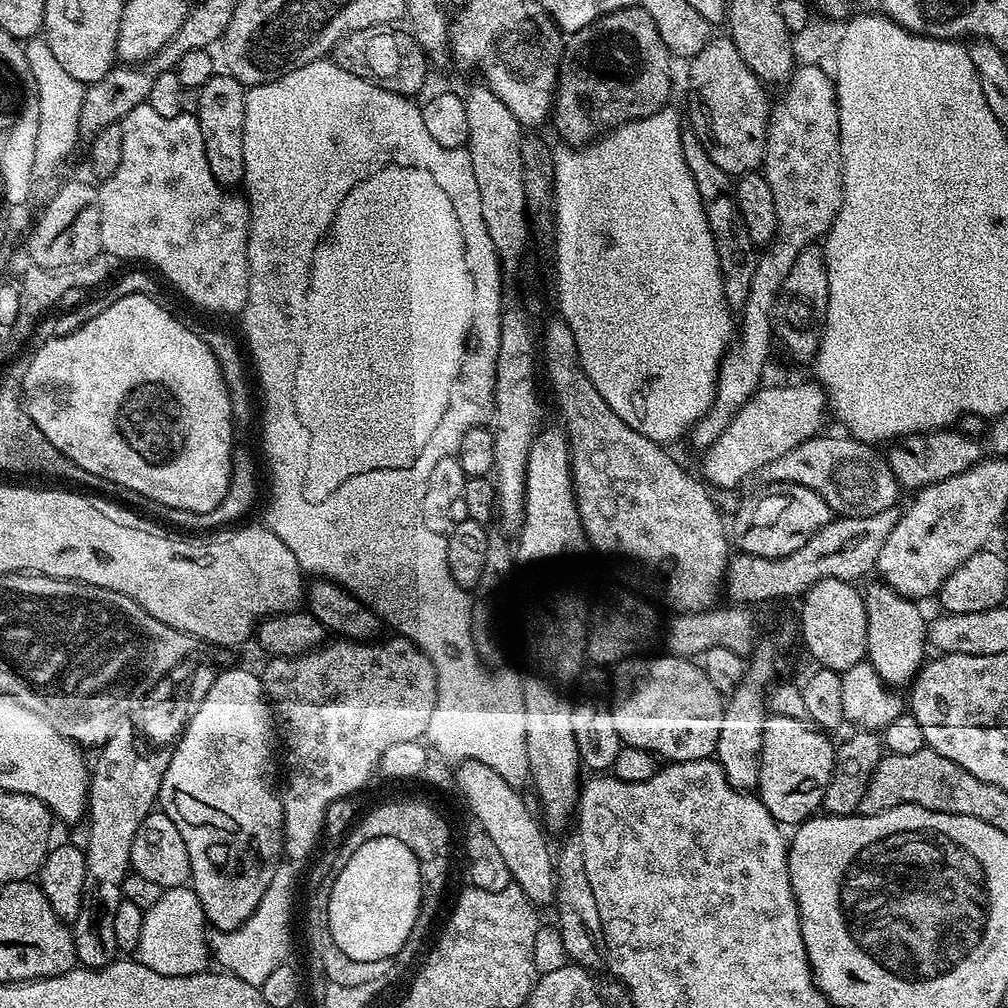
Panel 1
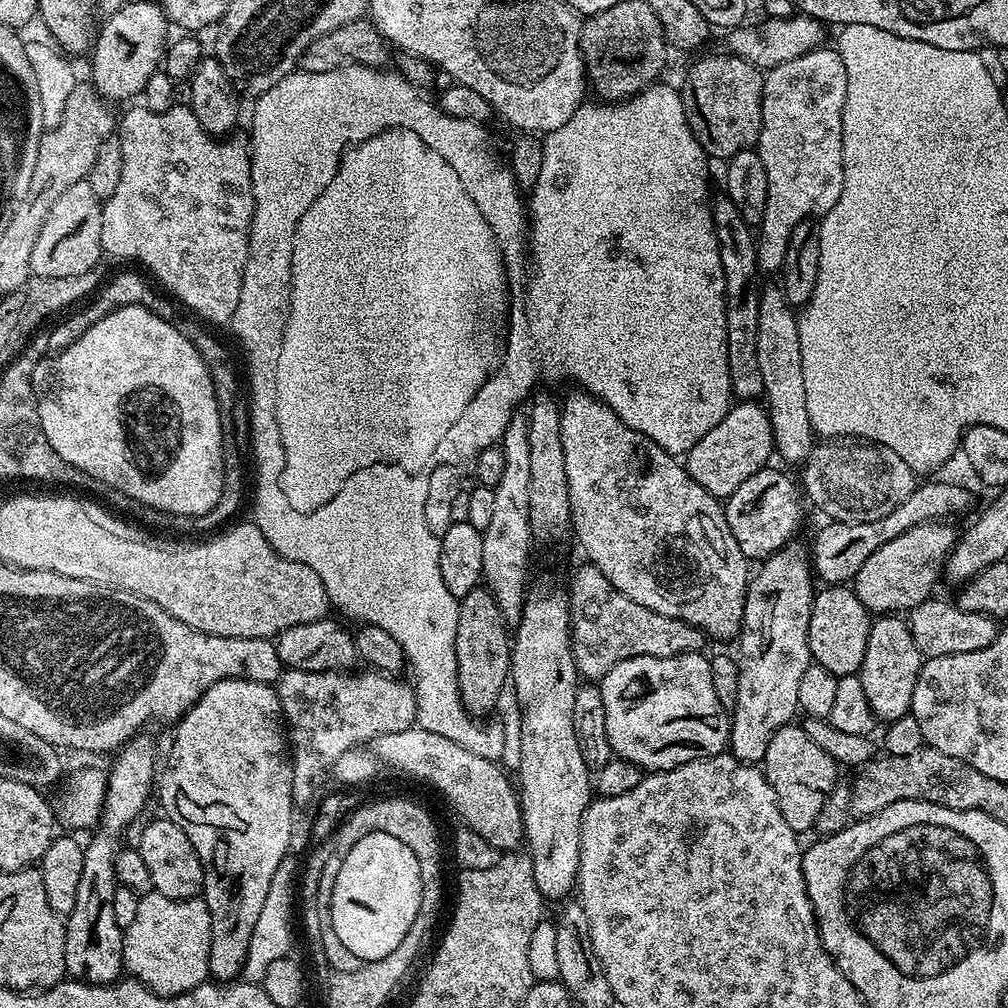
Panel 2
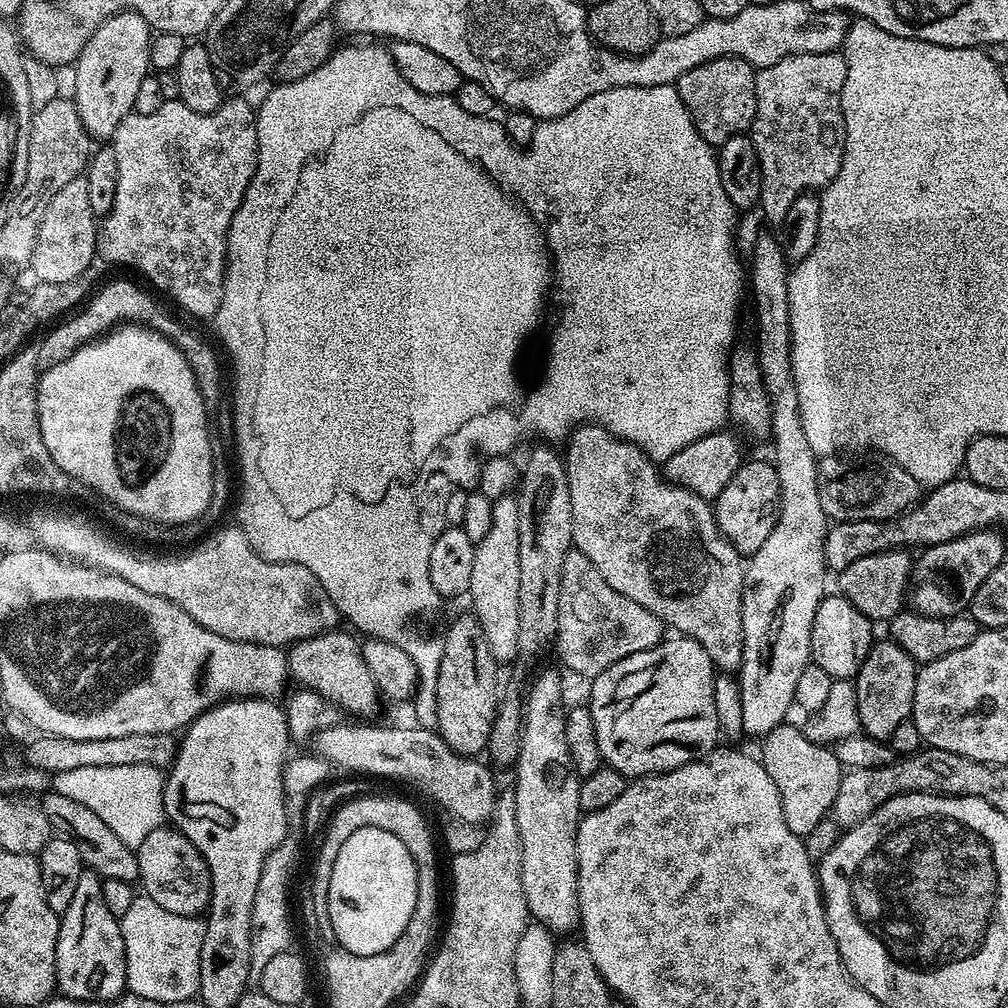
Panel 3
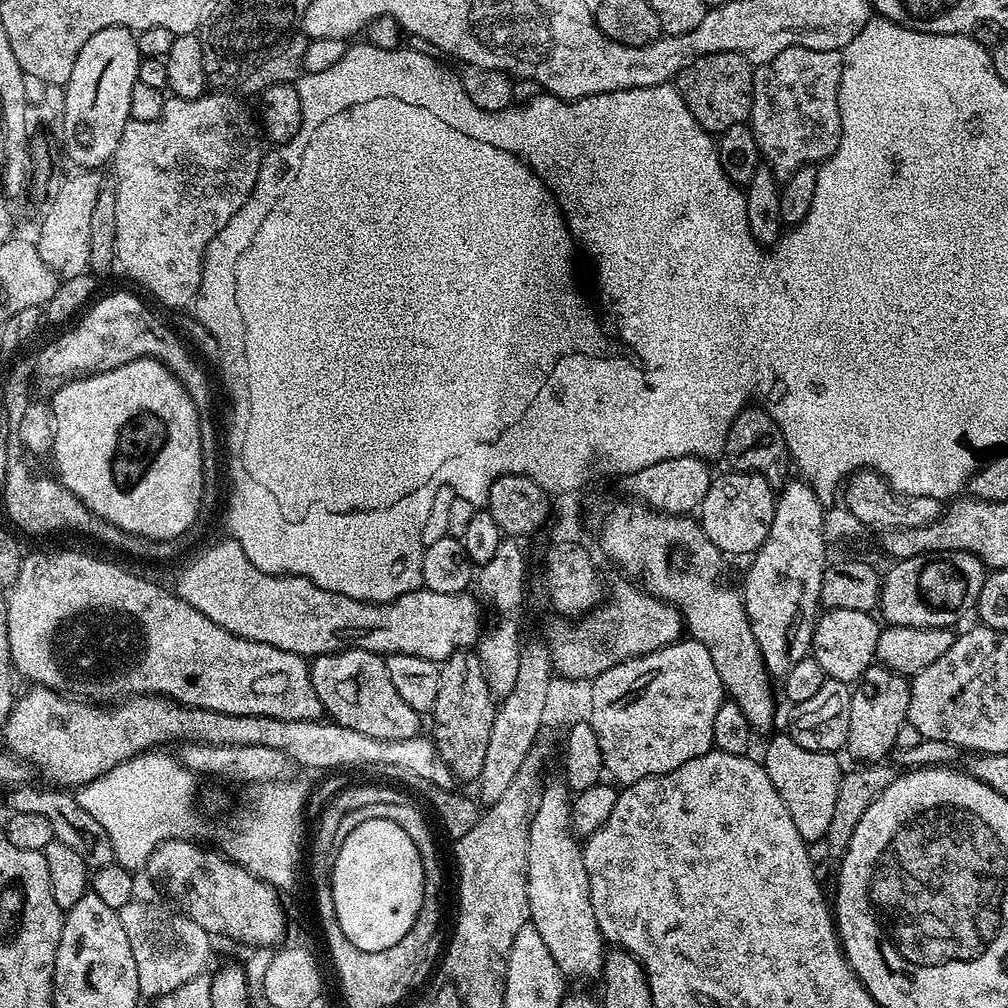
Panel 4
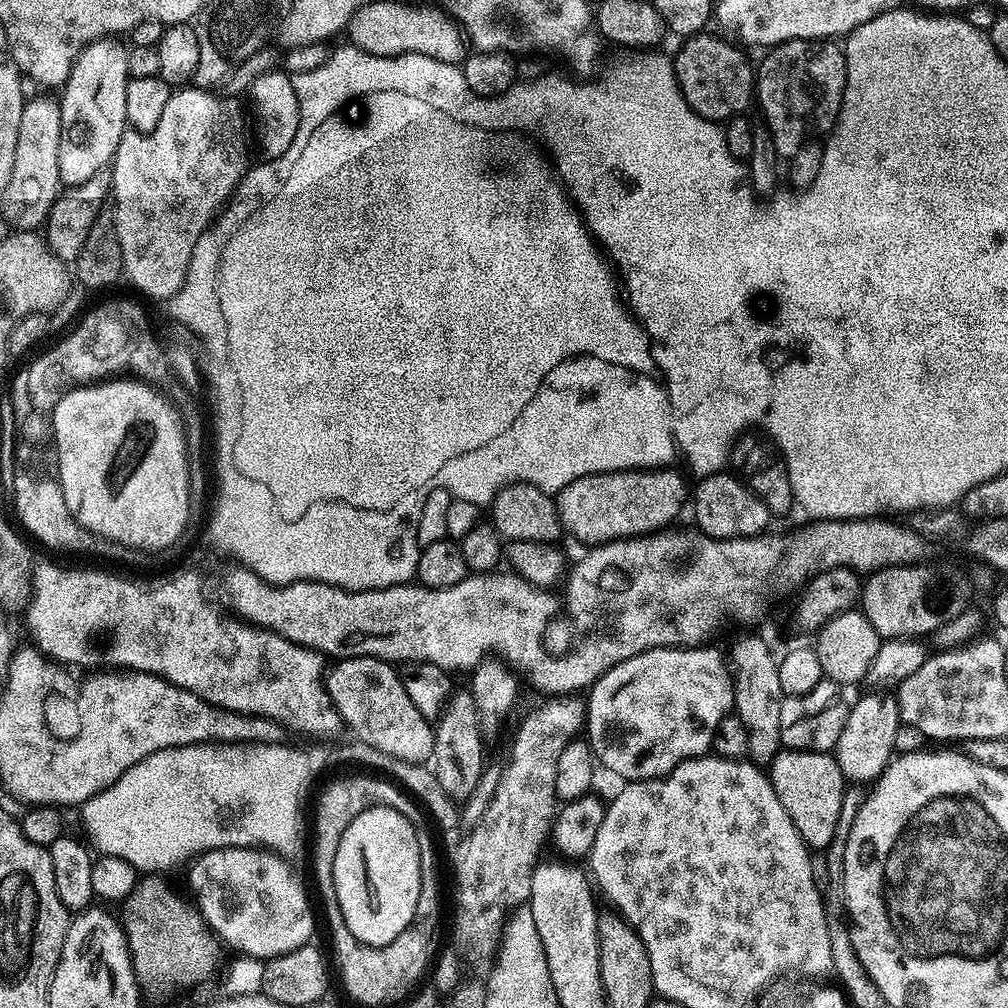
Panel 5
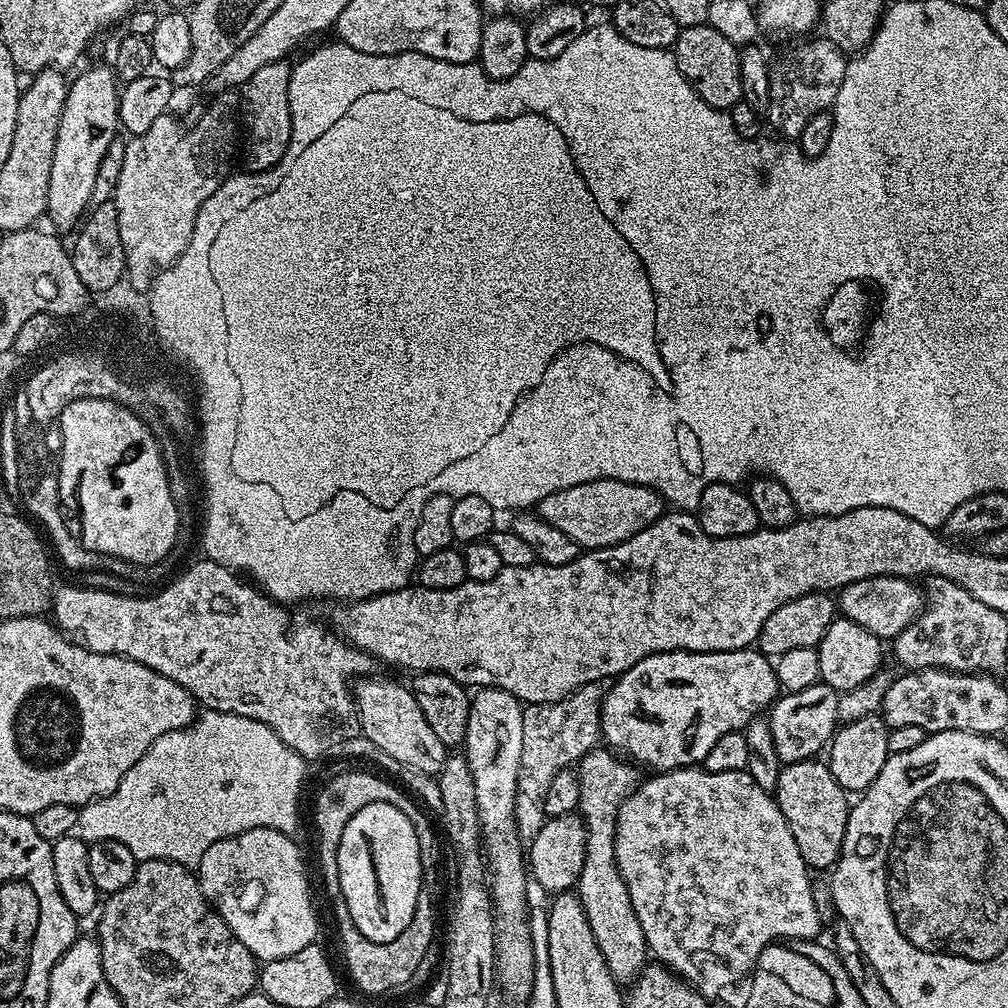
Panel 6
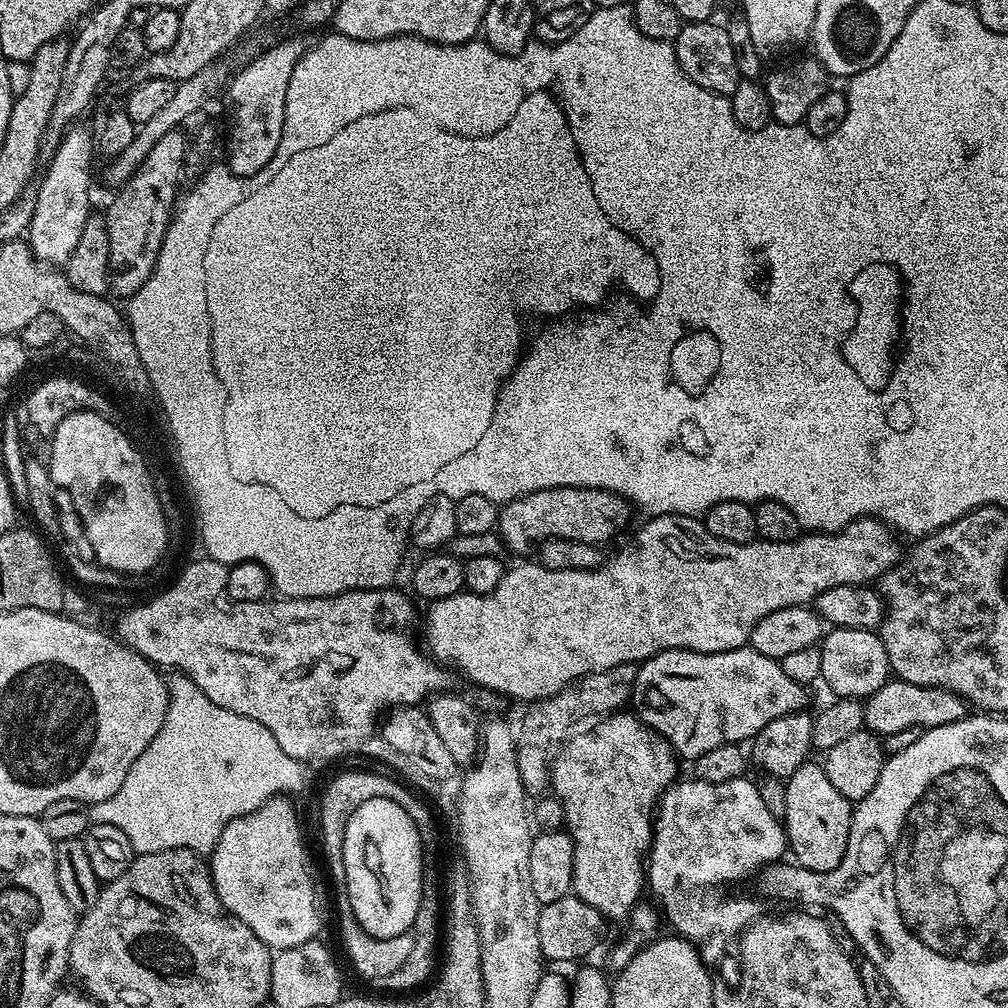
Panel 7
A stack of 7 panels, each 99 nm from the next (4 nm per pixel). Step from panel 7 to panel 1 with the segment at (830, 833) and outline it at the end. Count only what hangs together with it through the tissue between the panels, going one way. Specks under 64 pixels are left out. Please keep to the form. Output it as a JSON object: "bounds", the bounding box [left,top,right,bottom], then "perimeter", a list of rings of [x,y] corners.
{"bounds":[758,715,836,826],"perimeter":[[[769,715],[764,727],[764,737],[760,747],[760,783],[758,795],[766,810],[775,818],[781,826],[799,826],[805,820],[811,820],[821,811],[823,795],[826,794],[826,786],[830,783],[831,772],[834,770],[836,748],[827,740],[821,729],[798,722],[798,718],[786,718],[785,716]]]}

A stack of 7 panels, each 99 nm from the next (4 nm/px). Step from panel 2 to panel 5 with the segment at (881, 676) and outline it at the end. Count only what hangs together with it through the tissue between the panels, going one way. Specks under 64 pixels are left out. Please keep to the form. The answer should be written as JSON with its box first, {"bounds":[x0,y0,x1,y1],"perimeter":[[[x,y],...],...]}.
{"bounds":[834,695,901,785],"perimeter":[[[864,695],[868,696],[862,697],[857,704],[853,703],[849,707],[846,726],[842,726],[842,734],[836,743],[834,755],[845,781],[857,780],[858,783],[867,785],[876,781],[884,773],[889,760],[893,759],[896,752],[894,734],[898,734],[901,723],[895,695]]]}

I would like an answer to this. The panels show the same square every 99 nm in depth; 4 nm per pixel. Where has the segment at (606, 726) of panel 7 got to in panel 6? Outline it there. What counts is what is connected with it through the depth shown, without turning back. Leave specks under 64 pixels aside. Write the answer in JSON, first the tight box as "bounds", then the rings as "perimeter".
{"bounds":[575,746,650,986],"perimeter":[[[604,746],[587,752],[579,761],[578,771],[582,786],[578,812],[584,817],[588,842],[586,863],[582,866],[575,891],[584,906],[590,930],[594,930],[594,942],[598,942],[602,958],[606,958],[610,974],[617,984],[628,986],[649,963],[650,953],[646,934],[642,934],[638,914],[634,914],[634,906],[630,902],[630,890],[626,890],[626,882],[616,865],[616,819],[625,798],[640,787],[642,776],[636,773],[638,768],[635,763]]]}

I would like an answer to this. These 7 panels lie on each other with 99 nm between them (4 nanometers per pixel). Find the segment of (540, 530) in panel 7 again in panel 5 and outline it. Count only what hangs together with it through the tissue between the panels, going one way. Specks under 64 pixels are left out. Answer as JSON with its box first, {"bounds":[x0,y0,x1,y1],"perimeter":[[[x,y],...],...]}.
{"bounds":[554,467,690,546],"perimeter":[[[671,467],[662,468],[659,470],[633,470],[631,472],[599,472],[598,474],[590,474],[589,476],[583,476],[578,478],[574,482],[570,482],[570,486],[566,486],[563,490],[555,493],[554,499],[556,501],[556,509],[560,515],[560,524],[564,527],[565,533],[570,537],[573,536],[576,540],[581,540],[584,546],[599,546],[602,544],[608,544],[612,540],[627,540],[634,536],[646,536],[649,532],[659,532],[667,529],[669,525],[673,523],[672,520],[680,511],[685,511],[686,505],[690,500],[690,488],[684,485],[684,480],[678,473],[672,472]]]}

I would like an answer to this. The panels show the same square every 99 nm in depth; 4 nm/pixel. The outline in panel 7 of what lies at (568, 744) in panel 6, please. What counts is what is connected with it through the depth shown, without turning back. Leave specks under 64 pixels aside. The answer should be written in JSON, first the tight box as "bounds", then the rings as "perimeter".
{"bounds":[516,664,636,797],"perimeter":[[[623,664],[610,670],[591,672],[579,680],[573,680],[558,694],[533,700],[525,707],[528,709],[524,712],[524,721],[521,722],[520,728],[518,724],[516,761],[522,786],[529,797],[539,797],[549,787],[552,757],[564,741],[577,731],[578,726],[593,718],[603,718],[613,712],[619,712],[629,703],[632,684],[636,681],[636,669],[636,664]]]}

